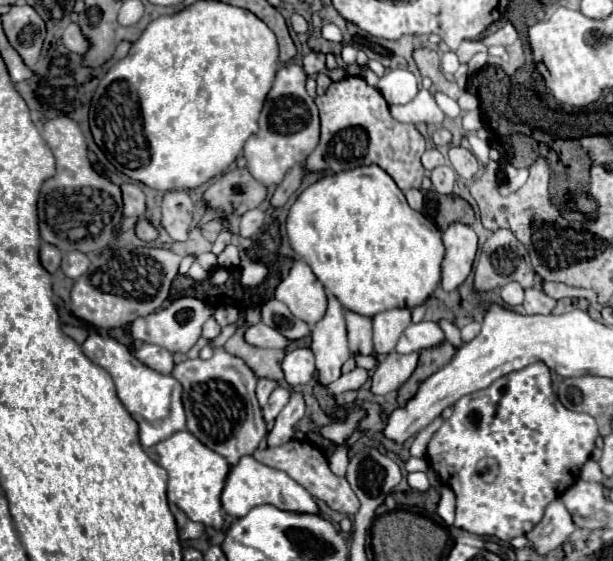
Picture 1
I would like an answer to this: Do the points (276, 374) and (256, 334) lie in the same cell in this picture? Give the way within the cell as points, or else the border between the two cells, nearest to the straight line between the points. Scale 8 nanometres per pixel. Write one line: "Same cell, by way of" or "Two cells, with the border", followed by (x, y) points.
Two cells, with the border (243, 335), (245, 341), (249, 343), (249, 345), (254, 345), (255, 347), (262, 348), (275, 348), (286, 350)

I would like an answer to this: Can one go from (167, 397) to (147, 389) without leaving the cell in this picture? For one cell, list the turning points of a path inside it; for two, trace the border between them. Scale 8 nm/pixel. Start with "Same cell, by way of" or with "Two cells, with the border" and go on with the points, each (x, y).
Same cell, by way of (157, 396)

